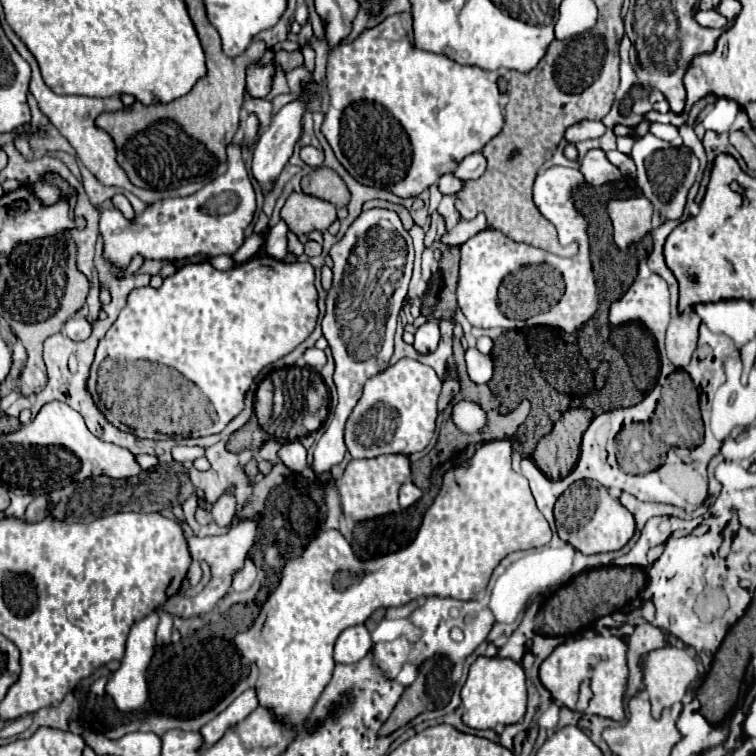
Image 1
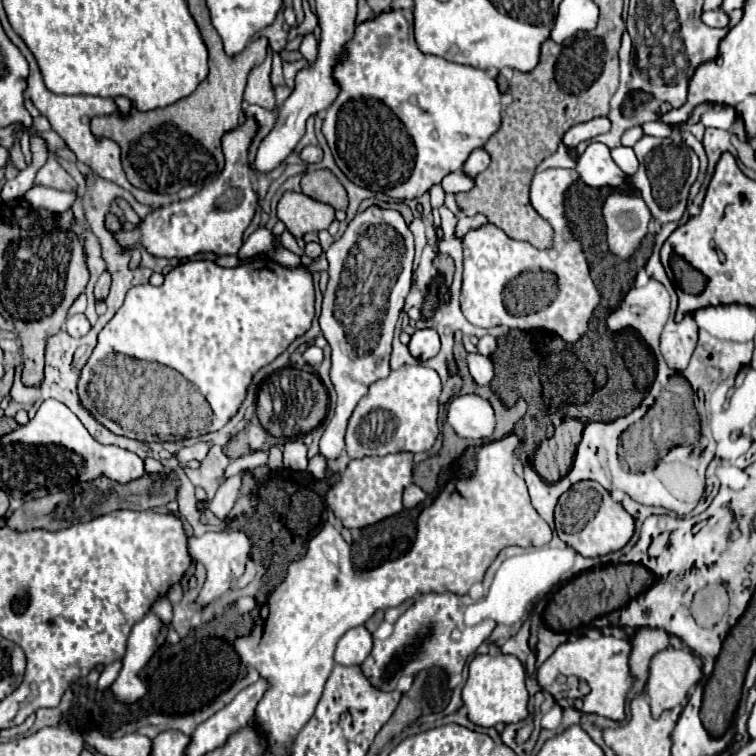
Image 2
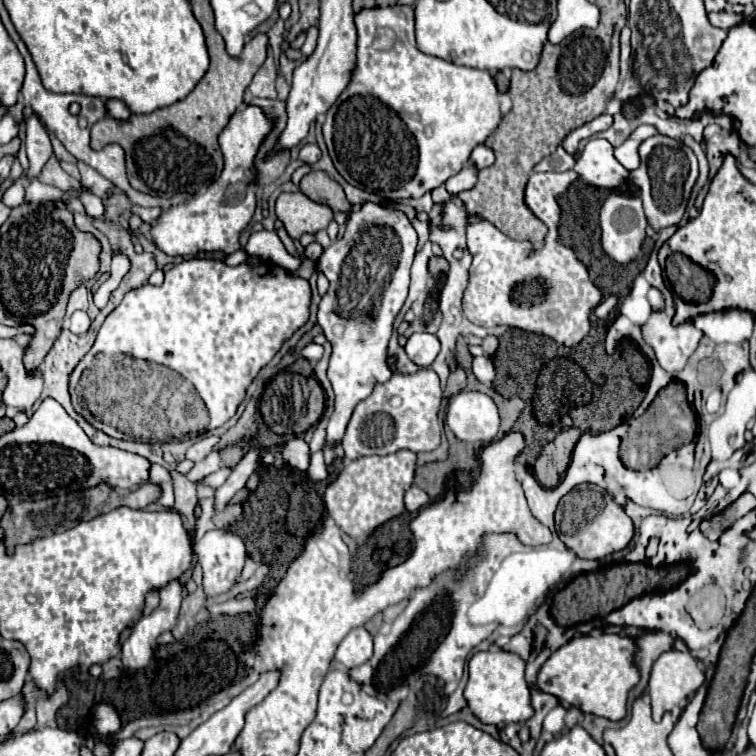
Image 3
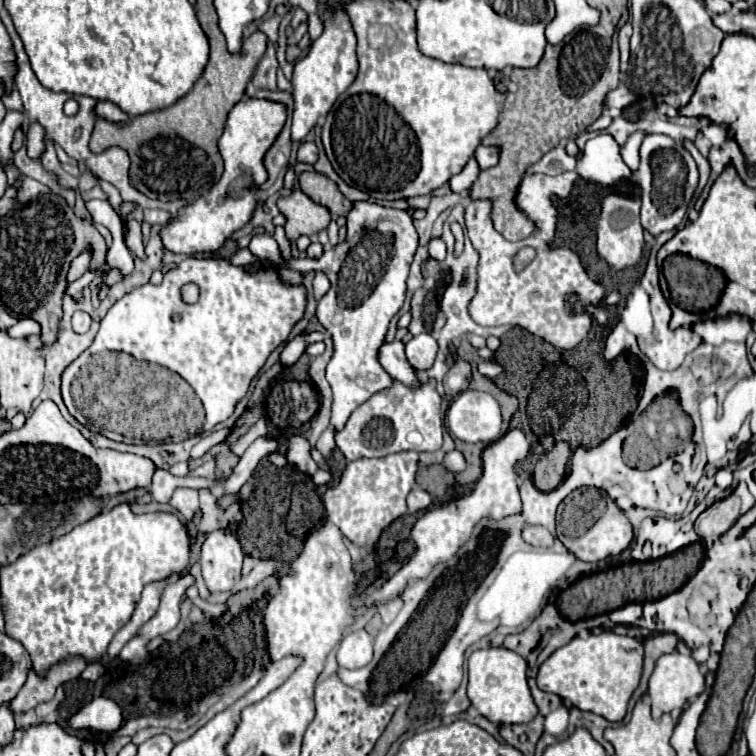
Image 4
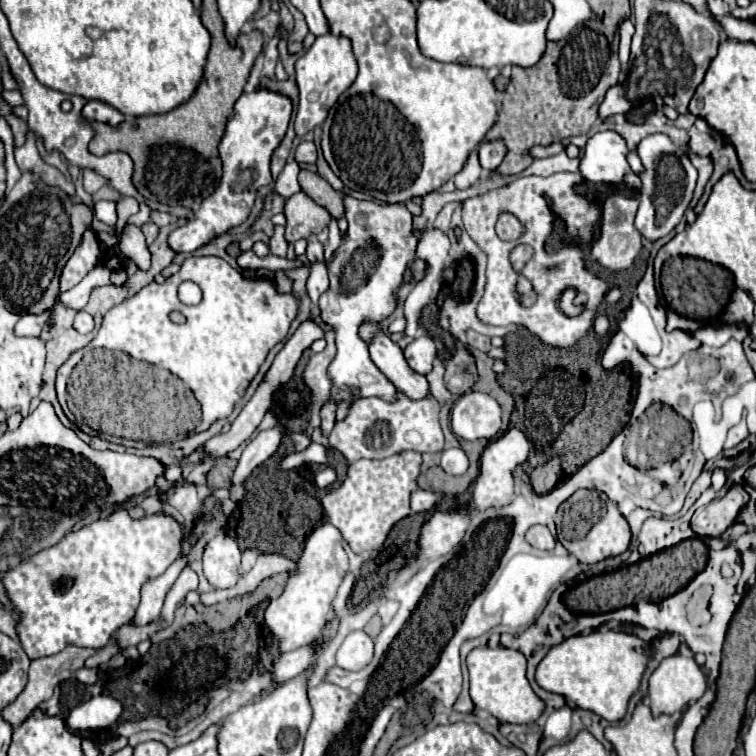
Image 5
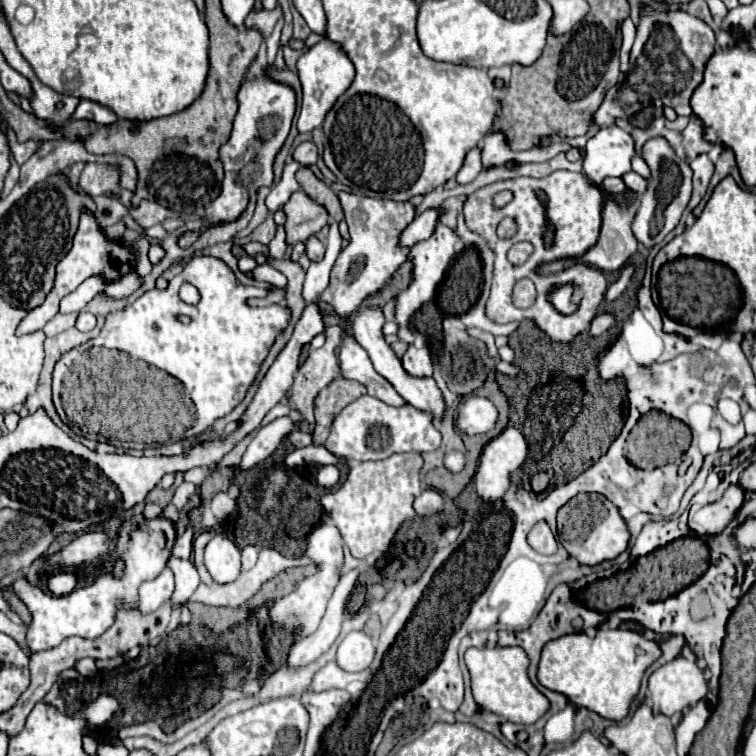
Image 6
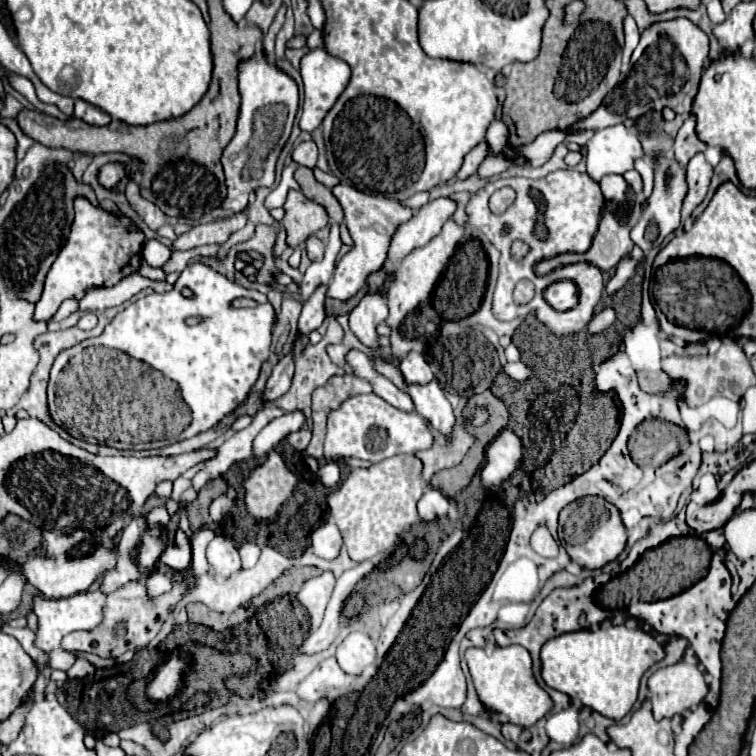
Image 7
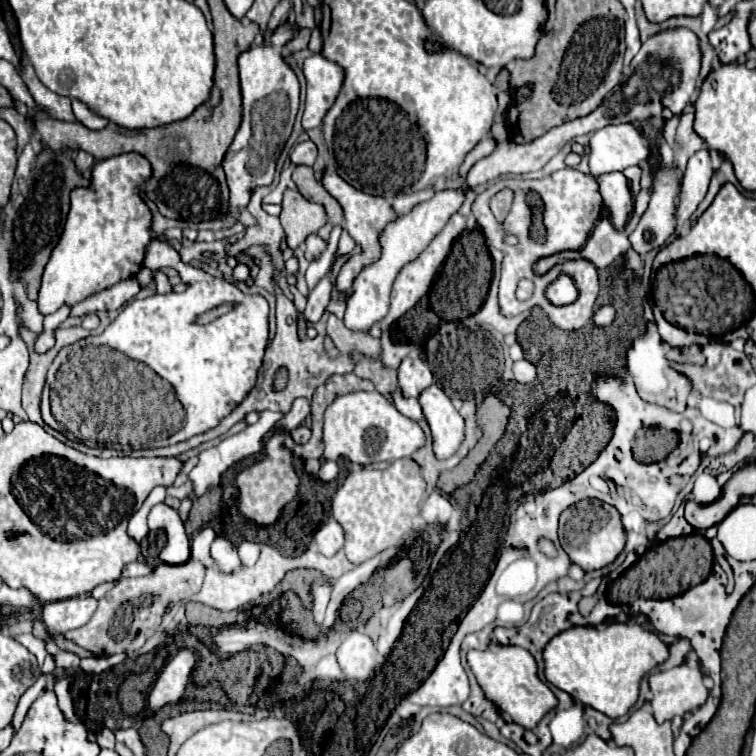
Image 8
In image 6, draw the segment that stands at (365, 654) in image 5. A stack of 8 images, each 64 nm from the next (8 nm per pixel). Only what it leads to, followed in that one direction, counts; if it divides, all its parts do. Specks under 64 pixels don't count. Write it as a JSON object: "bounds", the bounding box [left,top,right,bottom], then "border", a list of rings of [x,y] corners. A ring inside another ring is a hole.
{"bounds":[336,632,374,672],"border":[[[350,632],[336,652],[336,664],[346,672],[360,672],[374,660],[374,644],[364,632]]]}

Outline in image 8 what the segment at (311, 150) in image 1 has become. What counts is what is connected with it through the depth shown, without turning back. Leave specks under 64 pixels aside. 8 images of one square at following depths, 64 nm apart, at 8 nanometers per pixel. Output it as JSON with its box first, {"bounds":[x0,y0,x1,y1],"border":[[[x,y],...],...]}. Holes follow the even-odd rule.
{"bounds":[290,140,316,166],"border":[[[308,140],[308,142],[300,142],[294,150],[292,150],[292,154],[290,154],[290,158],[292,158],[292,162],[294,164],[306,164],[306,166],[312,166],[314,162],[316,162],[316,144],[312,142],[312,140]]]}

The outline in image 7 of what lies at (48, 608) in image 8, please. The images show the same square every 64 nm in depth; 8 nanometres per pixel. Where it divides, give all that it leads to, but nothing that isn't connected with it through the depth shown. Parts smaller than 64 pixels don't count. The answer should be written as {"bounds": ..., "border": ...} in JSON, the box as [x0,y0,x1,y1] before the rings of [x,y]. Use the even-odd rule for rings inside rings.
{"bounds":[34,590,106,671],"border":[[[86,590],[78,592],[76,596],[70,598],[44,598],[44,596],[34,596],[34,614],[38,616],[38,628],[36,628],[36,638],[34,644],[44,650],[49,656],[50,666],[54,670],[67,671],[76,660],[74,654],[70,654],[61,648],[61,641],[66,634],[74,630],[90,630],[100,624],[104,618],[104,604],[106,604],[106,594],[98,590]]]}

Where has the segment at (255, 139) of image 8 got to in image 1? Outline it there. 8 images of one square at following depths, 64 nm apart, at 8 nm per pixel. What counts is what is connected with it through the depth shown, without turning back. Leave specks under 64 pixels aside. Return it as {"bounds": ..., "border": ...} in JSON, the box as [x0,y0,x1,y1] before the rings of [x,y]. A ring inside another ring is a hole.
{"bounds":[98,146,256,270],"border":[[[228,146],[228,170],[206,184],[202,190],[184,196],[184,198],[166,198],[158,200],[156,204],[146,206],[142,214],[136,214],[134,220],[126,220],[120,210],[100,210],[100,220],[98,220],[98,230],[104,240],[104,260],[110,262],[118,270],[126,270],[130,260],[134,256],[142,256],[144,260],[182,260],[190,258],[194,254],[208,254],[208,256],[218,256],[218,254],[234,254],[242,242],[244,242],[244,230],[254,218],[256,210],[256,200],[254,200],[254,188],[250,182],[250,176],[246,172],[244,160],[242,160],[242,148]]]}

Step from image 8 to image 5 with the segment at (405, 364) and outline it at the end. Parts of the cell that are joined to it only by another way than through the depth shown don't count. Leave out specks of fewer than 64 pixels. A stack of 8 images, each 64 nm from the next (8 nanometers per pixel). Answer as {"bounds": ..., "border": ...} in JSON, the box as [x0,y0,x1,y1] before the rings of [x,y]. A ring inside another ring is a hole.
{"bounds":[404,336,436,374],"border":[[[420,336],[406,346],[404,356],[412,370],[416,370],[418,374],[428,374],[436,358],[436,344],[430,336]]]}

